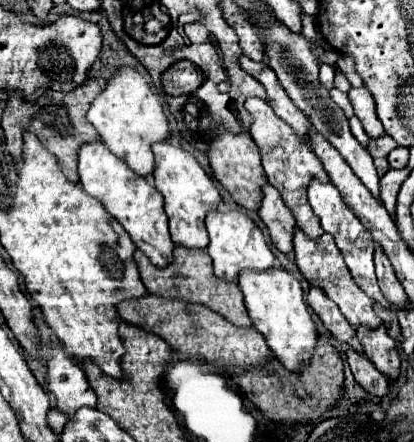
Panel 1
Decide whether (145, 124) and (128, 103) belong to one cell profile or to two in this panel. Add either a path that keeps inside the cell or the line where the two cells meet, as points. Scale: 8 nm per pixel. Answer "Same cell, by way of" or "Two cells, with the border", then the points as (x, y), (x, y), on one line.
Same cell, by way of (133, 116)

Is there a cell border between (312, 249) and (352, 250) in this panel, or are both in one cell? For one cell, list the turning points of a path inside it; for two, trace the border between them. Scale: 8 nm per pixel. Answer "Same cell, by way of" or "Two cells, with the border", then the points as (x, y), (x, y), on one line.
Two cells, with the border (324, 233), (332, 234), (353, 280), (369, 298), (374, 300), (374, 303)

